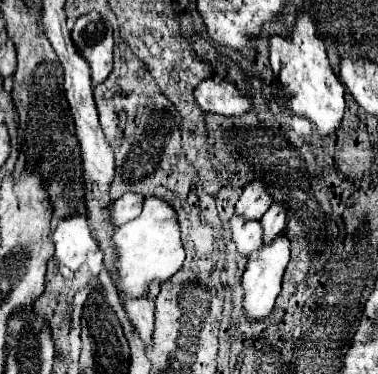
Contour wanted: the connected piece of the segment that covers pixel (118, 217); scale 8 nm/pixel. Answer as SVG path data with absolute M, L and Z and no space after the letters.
M125 193L113 203L113 225L121 227L123 223L139 217L145 197L141 193Z

